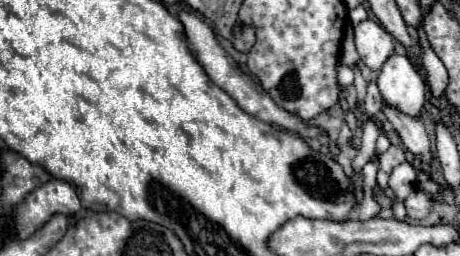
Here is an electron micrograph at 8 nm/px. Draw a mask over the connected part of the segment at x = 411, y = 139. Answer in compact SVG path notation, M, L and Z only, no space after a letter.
M384 107L384 113L392 121L396 133L400 135L404 149L410 151L420 163L430 167L434 163L434 157L432 157L430 139L428 139L428 133L424 129L424 123L414 121L414 117L402 117L396 109L386 109Z

